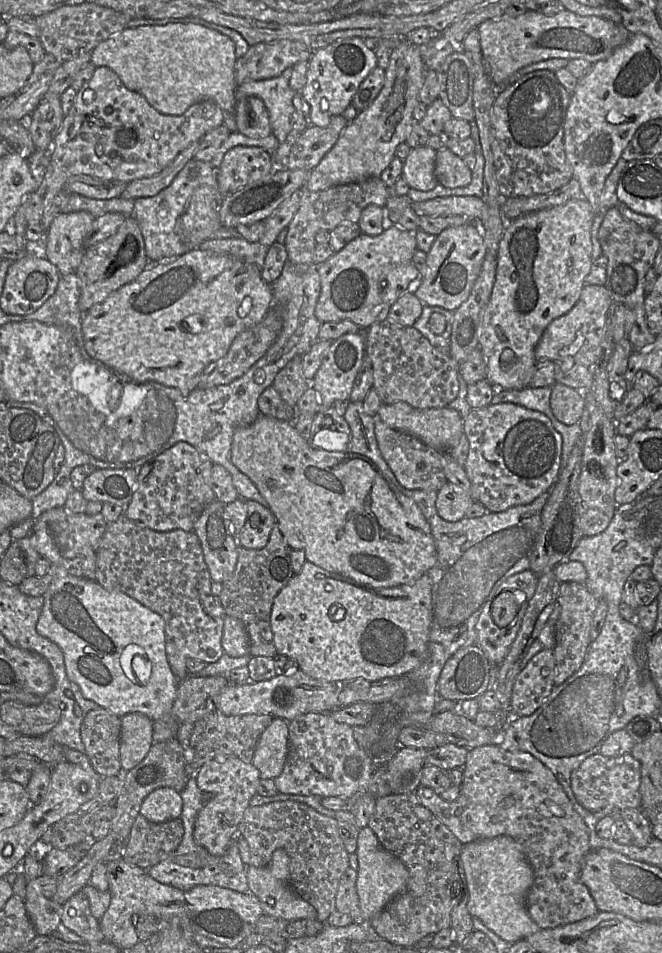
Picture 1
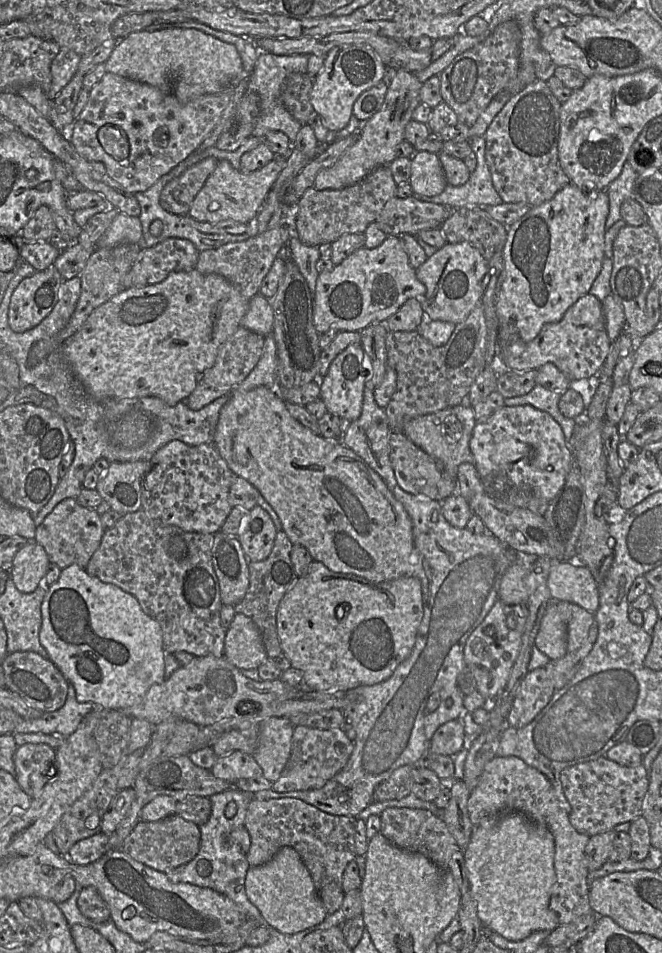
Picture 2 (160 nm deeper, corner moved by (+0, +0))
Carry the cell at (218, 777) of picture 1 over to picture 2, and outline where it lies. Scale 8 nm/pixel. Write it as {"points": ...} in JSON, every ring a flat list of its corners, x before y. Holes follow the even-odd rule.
{"points":[[234,751,217,758,210,770,218,779,234,784,239,779,257,778,263,775,253,755]]}

